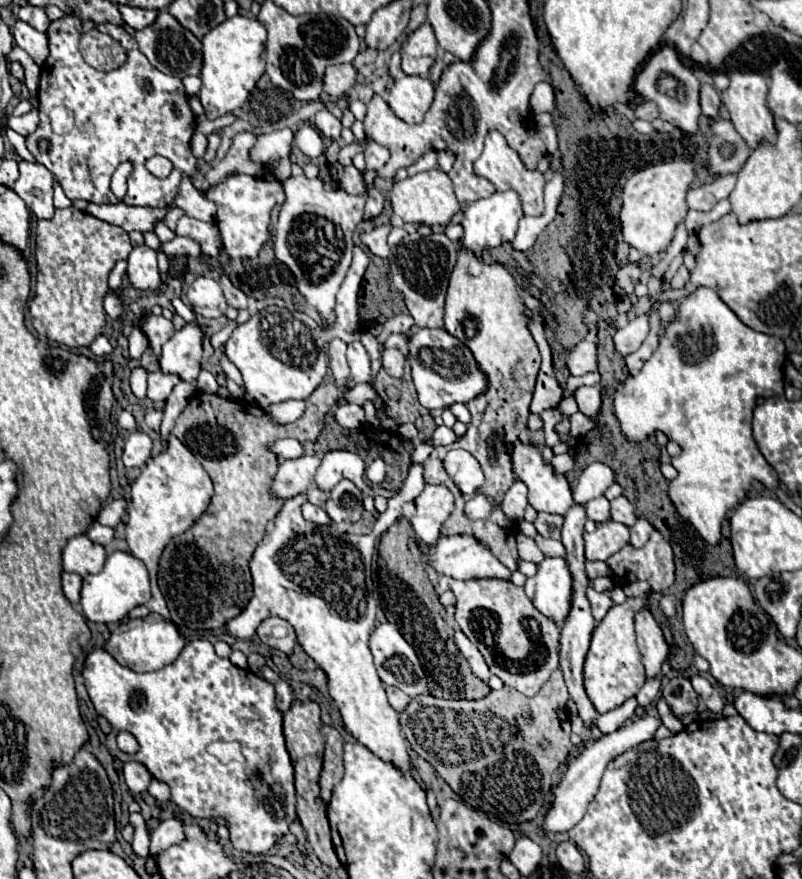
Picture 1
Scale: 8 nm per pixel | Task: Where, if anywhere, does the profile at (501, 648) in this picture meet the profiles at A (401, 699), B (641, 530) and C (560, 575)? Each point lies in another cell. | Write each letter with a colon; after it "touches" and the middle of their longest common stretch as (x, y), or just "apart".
A: apart
B: apart
C: touches (537, 608)

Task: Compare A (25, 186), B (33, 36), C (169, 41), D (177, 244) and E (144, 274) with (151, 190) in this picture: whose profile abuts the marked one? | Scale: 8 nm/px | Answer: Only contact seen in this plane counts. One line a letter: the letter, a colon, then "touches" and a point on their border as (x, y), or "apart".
A: touches (46, 167)
B: touches (48, 49)
C: touches (151, 63)
D: apart
E: apart

